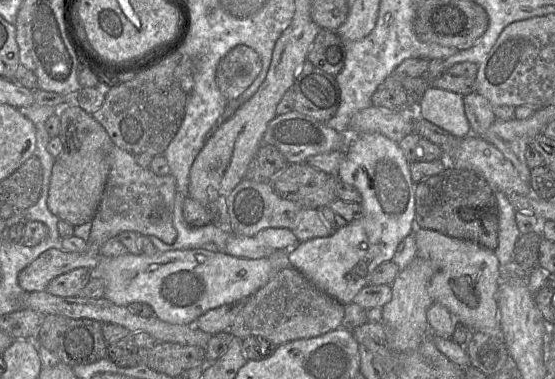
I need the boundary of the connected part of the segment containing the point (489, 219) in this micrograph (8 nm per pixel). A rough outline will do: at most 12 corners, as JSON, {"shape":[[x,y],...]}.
{"shape":[[449,164],[415,183],[415,228],[494,250],[496,191]]}

